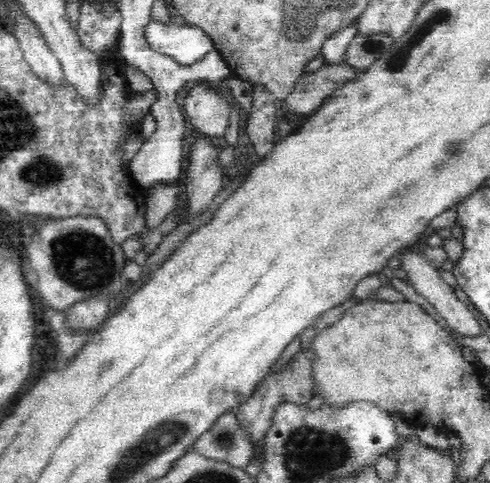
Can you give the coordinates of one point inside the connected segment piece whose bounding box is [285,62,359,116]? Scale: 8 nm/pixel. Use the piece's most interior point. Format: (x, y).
(309, 92)

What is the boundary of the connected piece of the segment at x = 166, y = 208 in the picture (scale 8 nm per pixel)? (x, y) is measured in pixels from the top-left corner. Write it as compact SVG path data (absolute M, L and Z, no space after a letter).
M156 184L146 195L146 223L155 227L172 209L176 200L175 184Z

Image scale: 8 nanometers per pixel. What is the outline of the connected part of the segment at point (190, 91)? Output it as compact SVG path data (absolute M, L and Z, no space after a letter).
M188 84L185 88L184 112L193 128L202 136L222 137L228 124L229 104L209 84Z

